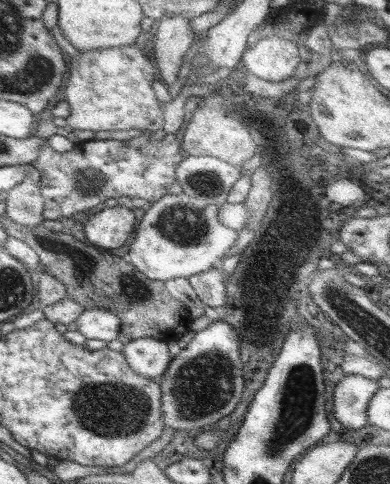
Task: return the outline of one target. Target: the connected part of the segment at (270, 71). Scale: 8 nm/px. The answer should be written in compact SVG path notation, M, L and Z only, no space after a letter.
M279 36L261 38L255 46L247 48L240 58L247 72L269 82L291 78L299 61L298 45Z

